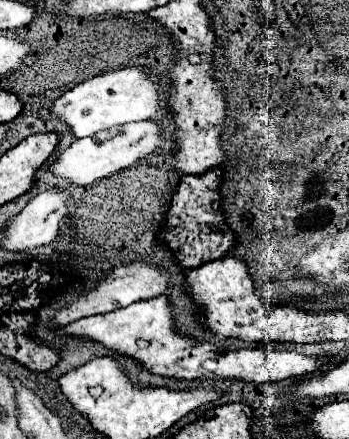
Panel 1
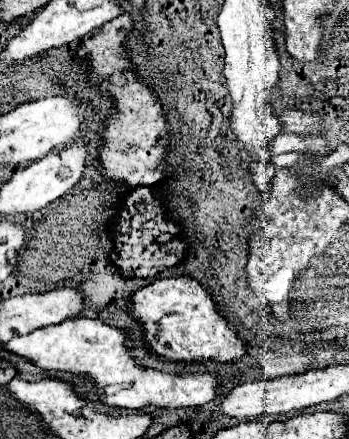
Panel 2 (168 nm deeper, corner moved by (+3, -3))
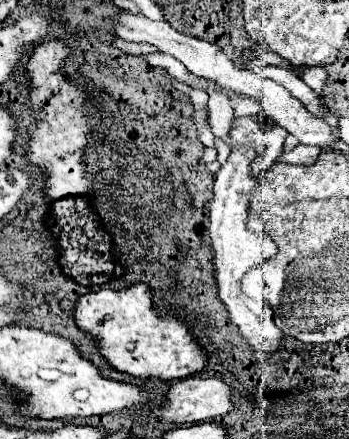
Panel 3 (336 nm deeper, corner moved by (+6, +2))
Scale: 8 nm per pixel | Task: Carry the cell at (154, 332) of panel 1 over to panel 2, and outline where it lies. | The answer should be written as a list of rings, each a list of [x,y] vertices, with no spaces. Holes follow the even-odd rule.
[[[72,318],[64,324],[40,328],[26,336],[16,336],[4,344],[8,352],[26,356],[46,370],[64,370],[74,374],[88,374],[100,388],[100,400],[110,406],[122,408],[182,408],[202,406],[216,398],[222,386],[222,378],[216,372],[196,374],[170,374],[164,370],[152,370],[138,364],[132,356],[132,348],[126,344],[130,334],[122,328],[114,328],[94,318]]]

